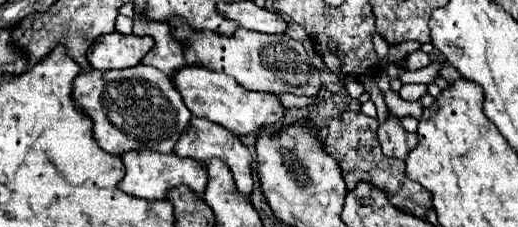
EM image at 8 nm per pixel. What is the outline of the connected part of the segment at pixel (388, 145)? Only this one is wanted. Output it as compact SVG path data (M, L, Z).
M389 116L385 124L379 124L379 142L381 142L383 154L387 154L389 158L405 160L407 152L411 152L417 146L419 138L417 134L403 130L399 118Z

